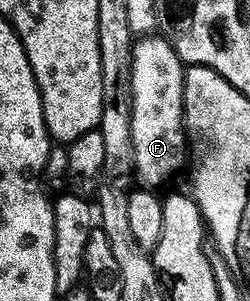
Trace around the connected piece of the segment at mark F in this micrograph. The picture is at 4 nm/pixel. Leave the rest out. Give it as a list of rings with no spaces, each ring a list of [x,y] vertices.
[[[140,36],[132,47],[128,89],[132,100],[130,140],[134,144],[137,179],[145,187],[164,186],[189,161],[188,131],[184,129],[184,71],[186,65],[163,36]]]

